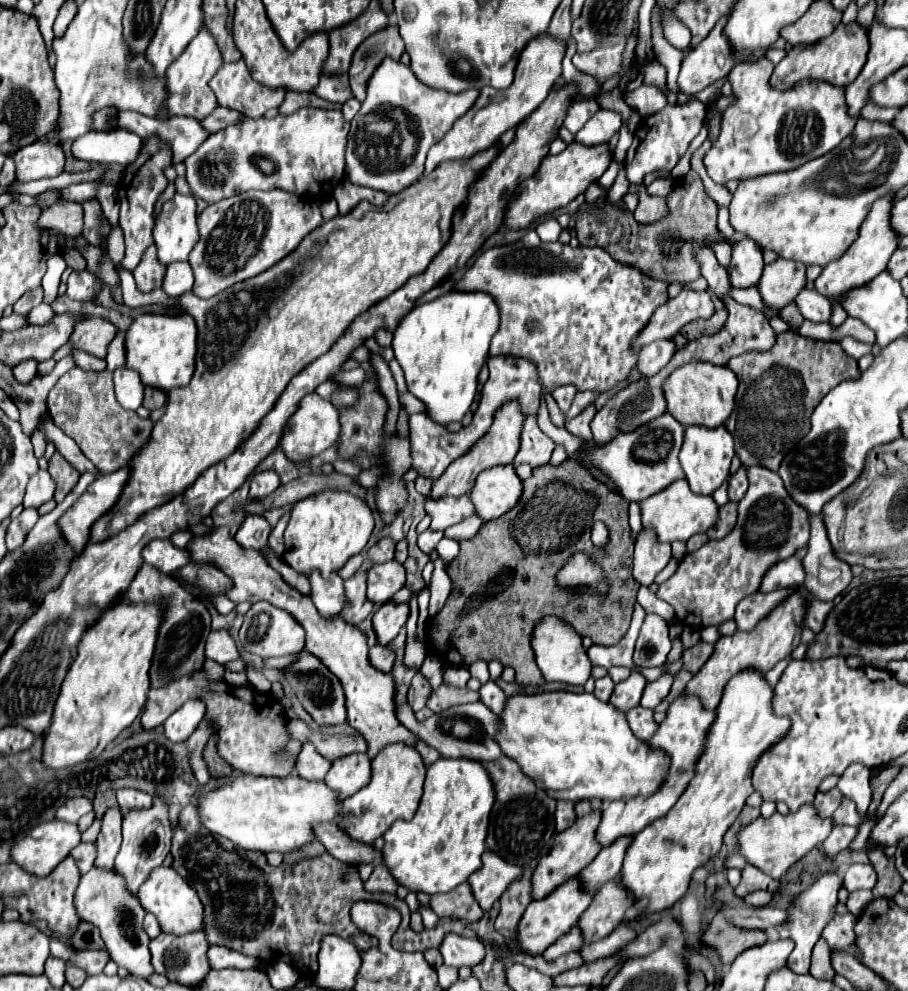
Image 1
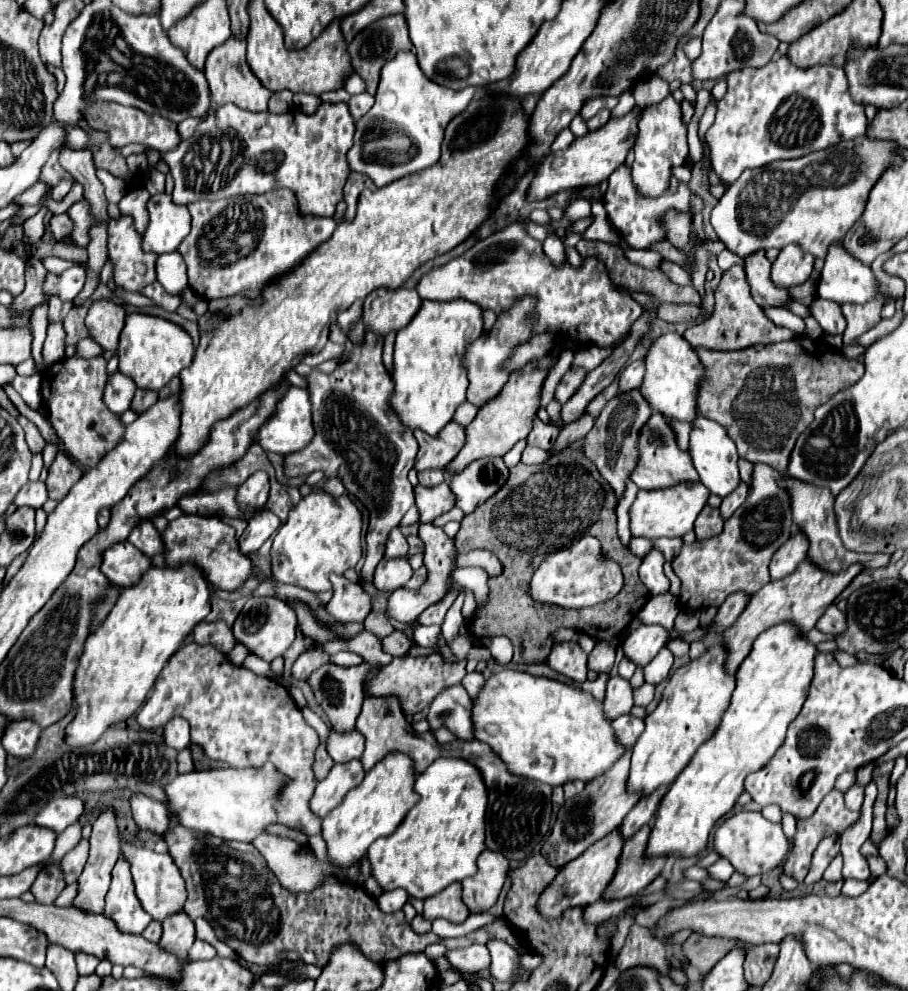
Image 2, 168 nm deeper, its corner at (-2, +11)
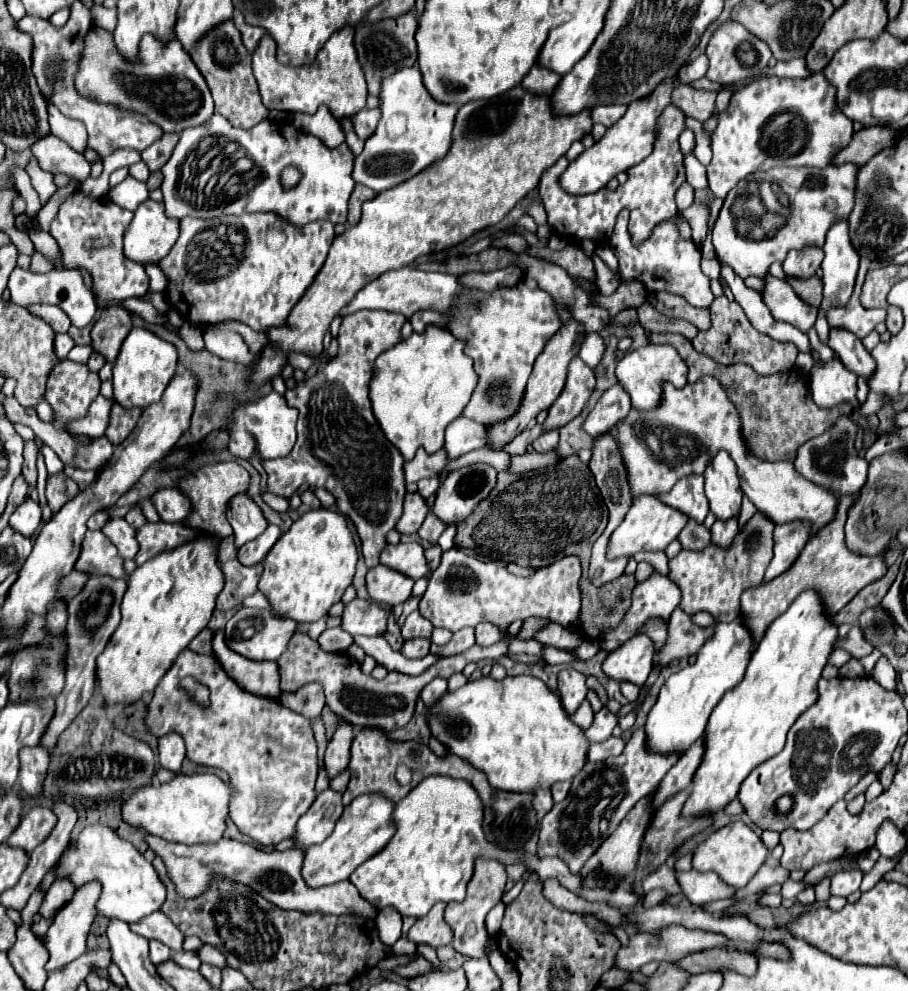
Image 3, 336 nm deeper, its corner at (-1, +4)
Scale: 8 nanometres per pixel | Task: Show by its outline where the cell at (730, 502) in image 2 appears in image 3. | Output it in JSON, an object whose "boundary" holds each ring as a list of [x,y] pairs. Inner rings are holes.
{"boundary":[[[731,518],[731,522],[715,522],[711,528],[711,544],[713,546],[721,546],[723,550],[729,548],[729,544],[733,542],[733,538],[737,536],[739,528],[737,528],[737,518]]]}

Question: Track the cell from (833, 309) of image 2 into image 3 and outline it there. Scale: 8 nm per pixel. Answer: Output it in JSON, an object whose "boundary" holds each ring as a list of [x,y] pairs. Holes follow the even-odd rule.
{"boundary":[[[831,330],[829,334],[829,348],[835,350],[839,360],[847,370],[853,374],[869,380],[871,374],[875,372],[875,360],[873,356],[865,350],[859,338],[847,330]]]}

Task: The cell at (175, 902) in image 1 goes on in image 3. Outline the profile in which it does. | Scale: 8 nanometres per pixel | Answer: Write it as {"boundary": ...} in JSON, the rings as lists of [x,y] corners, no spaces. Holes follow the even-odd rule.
{"boundary":[[[93,824],[79,832],[75,840],[65,848],[59,862],[53,866],[55,880],[69,880],[75,890],[89,882],[101,884],[101,896],[95,904],[97,912],[109,920],[139,922],[143,916],[159,910],[165,898],[165,886],[161,884],[155,868],[135,850],[133,844],[121,840],[111,828]]]}

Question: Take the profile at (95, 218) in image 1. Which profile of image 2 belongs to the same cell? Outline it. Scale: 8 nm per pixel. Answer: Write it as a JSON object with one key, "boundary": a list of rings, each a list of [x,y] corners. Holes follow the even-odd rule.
{"boundary":[[[60,213],[60,215],[52,215],[50,229],[52,229],[56,241],[62,241],[62,237],[68,237],[72,233],[74,223],[72,223],[72,219],[66,213]]]}

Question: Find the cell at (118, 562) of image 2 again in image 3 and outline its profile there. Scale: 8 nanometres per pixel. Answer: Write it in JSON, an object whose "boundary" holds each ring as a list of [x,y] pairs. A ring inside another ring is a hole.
{"boundary":[[[87,532],[81,542],[81,554],[75,562],[75,570],[87,574],[107,574],[113,578],[123,578],[123,560],[115,552],[115,546],[107,542],[103,532]]]}

